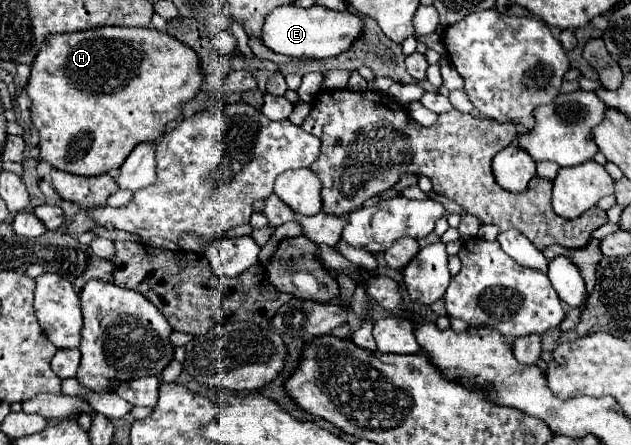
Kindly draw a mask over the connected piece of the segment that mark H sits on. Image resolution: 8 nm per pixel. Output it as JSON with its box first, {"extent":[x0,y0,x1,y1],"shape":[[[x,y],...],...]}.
{"extent":[27,27,201,175],"shape":[[[101,27],[51,35],[47,49],[33,61],[27,95],[33,101],[33,125],[39,129],[39,159],[75,175],[113,173],[139,143],[155,143],[167,125],[181,117],[183,105],[201,89],[199,55],[165,31],[147,27]]]}

